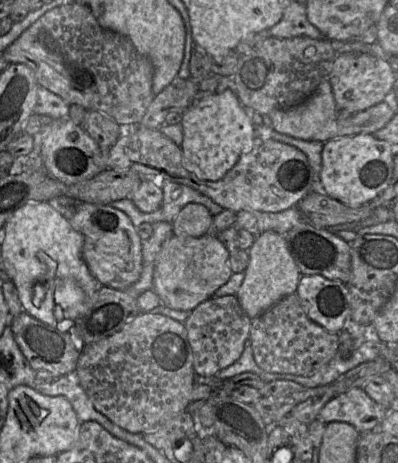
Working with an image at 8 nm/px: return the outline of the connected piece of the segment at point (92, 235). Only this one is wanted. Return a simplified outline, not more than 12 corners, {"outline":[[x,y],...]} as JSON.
{"outline":[[49,202],[83,235],[101,286],[139,279],[143,241],[111,205]]}

